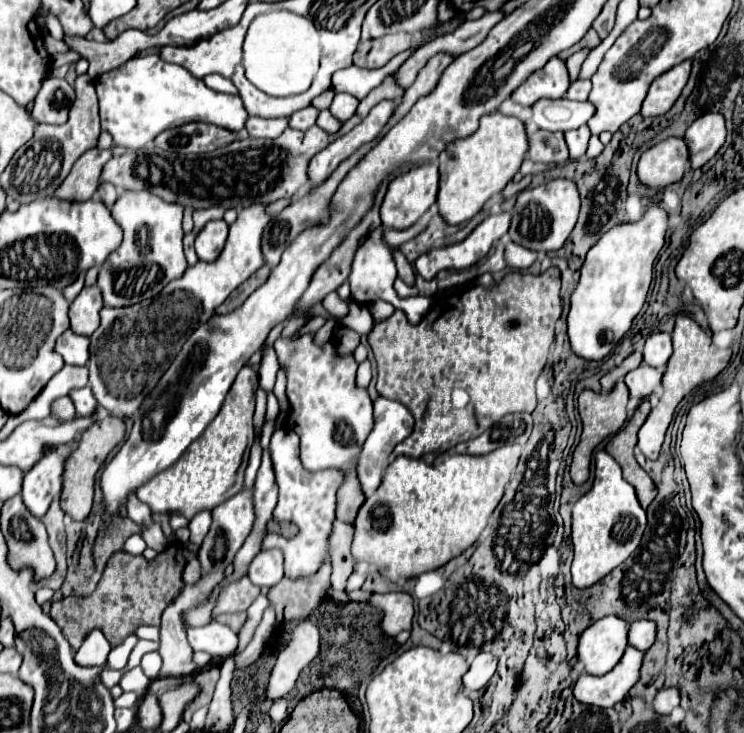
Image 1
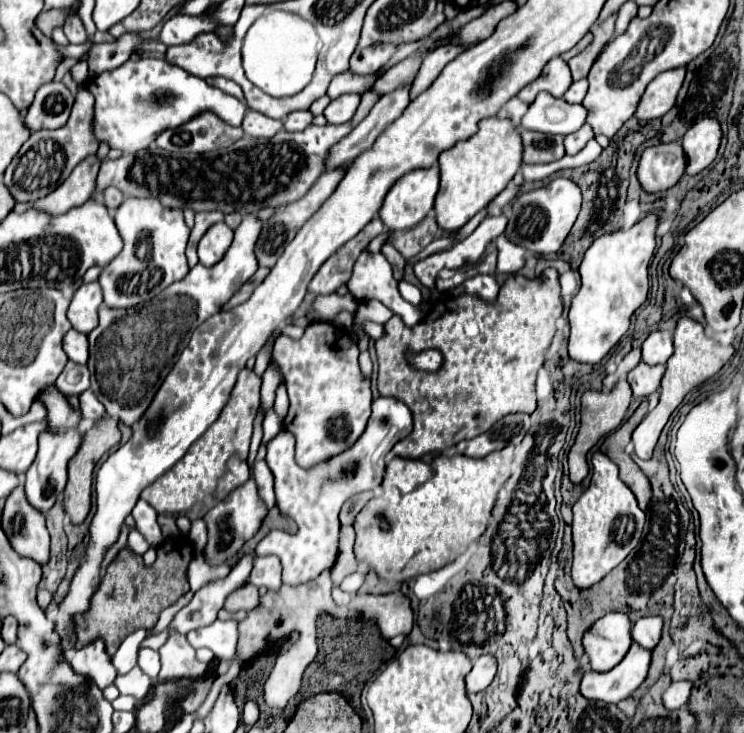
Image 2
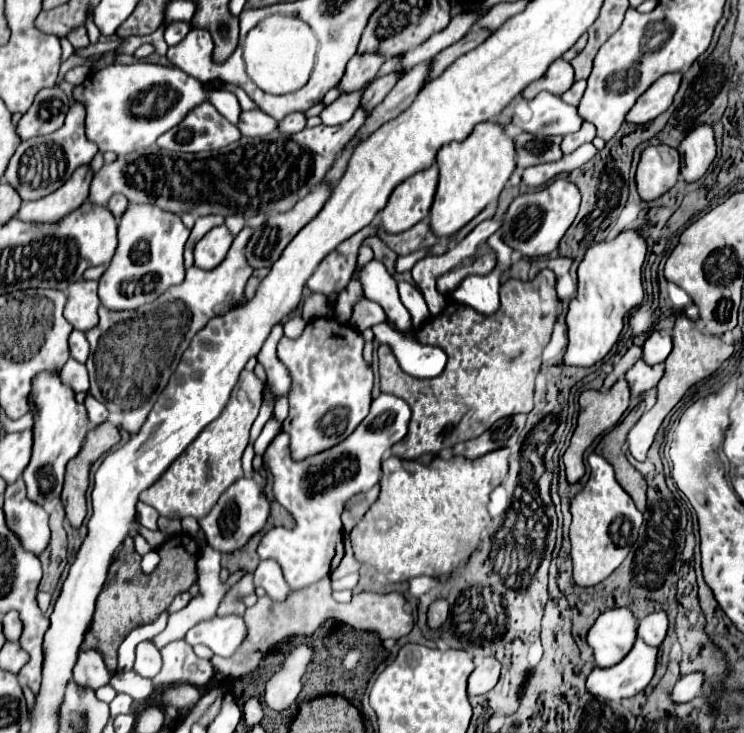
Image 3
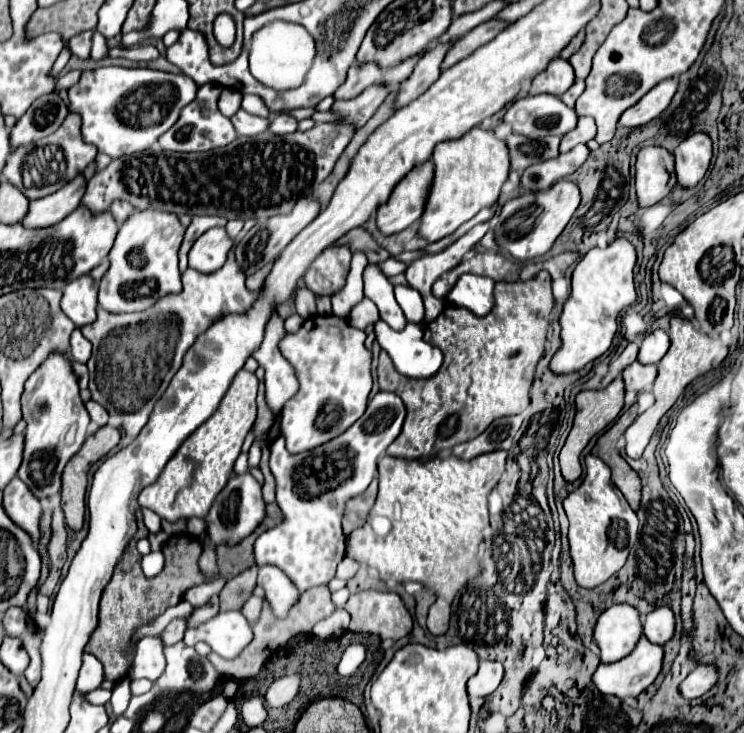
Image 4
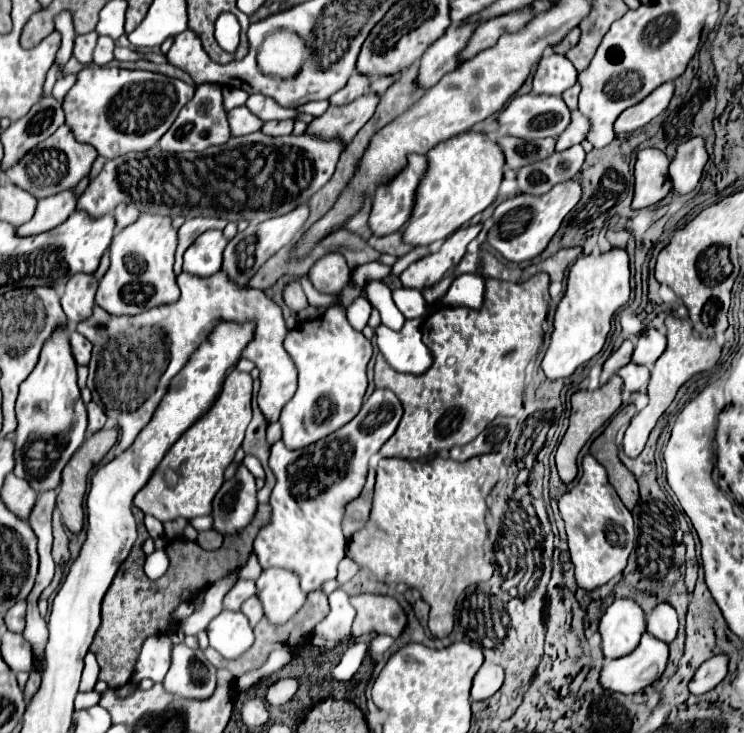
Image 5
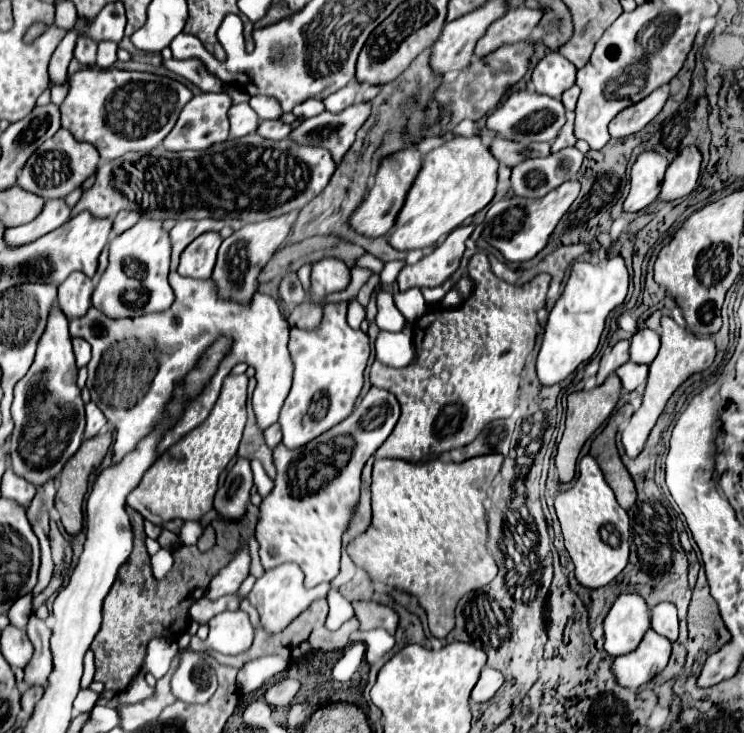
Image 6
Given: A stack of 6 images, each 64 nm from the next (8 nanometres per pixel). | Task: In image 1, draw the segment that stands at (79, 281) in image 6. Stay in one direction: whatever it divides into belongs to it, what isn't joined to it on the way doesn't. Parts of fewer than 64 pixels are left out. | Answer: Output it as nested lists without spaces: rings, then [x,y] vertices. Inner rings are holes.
[[[84,286],[82,292],[70,304],[70,328],[76,334],[90,336],[100,326],[100,312],[102,308],[102,294],[100,288]]]

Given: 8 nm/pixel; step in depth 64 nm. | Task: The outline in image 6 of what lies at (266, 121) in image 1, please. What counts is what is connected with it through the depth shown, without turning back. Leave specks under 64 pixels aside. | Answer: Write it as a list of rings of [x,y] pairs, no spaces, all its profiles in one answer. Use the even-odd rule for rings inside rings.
[[[246,102],[234,104],[228,110],[228,118],[230,118],[230,136],[232,138],[242,138],[258,128],[258,116]]]

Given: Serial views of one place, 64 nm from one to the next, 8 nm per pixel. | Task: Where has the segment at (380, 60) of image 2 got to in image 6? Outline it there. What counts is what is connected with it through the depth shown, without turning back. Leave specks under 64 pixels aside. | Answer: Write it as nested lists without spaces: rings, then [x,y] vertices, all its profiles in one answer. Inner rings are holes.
[[[352,80],[352,82],[350,82],[350,84],[346,84],[344,88],[340,88],[338,92],[330,94],[328,98],[324,98],[324,100],[322,100],[324,108],[326,108],[328,112],[336,114],[336,112],[342,112],[344,108],[352,106],[352,104],[354,104],[354,100],[356,100],[356,86],[358,86],[358,82],[354,82],[354,80]]]

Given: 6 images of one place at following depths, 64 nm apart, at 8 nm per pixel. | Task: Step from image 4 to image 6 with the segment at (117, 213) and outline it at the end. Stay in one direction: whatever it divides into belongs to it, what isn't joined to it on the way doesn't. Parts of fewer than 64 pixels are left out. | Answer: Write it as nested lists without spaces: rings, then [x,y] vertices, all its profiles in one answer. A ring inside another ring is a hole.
[[[118,212],[118,216],[114,218],[114,226],[112,226],[112,232],[110,232],[110,240],[120,236],[122,232],[126,232],[128,228],[132,228],[136,222],[140,220],[140,212]]]

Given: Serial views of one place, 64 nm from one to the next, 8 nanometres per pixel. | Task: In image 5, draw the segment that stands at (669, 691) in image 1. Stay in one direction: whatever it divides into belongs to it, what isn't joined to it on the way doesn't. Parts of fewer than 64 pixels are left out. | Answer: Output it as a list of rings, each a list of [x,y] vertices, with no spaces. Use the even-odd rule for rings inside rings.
[[[726,654],[712,656],[696,670],[688,688],[692,694],[704,694],[704,692],[712,690],[718,682],[722,682],[726,678],[726,674],[728,674],[728,656]]]

